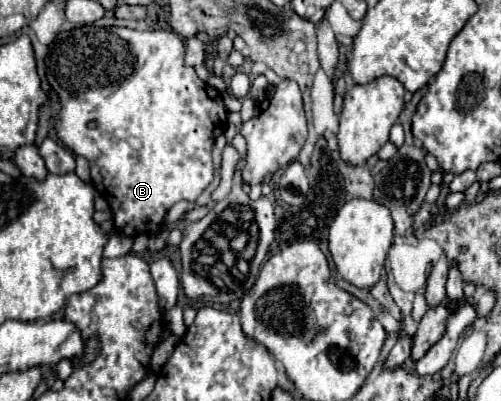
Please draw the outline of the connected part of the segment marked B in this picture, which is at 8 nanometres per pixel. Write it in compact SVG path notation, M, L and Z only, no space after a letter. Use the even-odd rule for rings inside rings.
M82 25L82 27L74 27L70 31L62 31L56 35L54 43L48 49L46 55L46 79L50 83L50 87L56 91L58 101L60 101L60 111L52 115L54 119L54 129L58 139L62 141L64 147L68 147L70 151L74 151L76 155L82 155L88 159L90 163L90 171L92 171L92 181L96 191L108 201L112 215L114 215L114 229L122 231L124 235L138 235L138 233L158 233L160 225L164 223L164 215L166 211L182 201L194 201L198 199L198 195L214 181L214 163L212 163L212 147L218 135L224 133L226 129L226 117L228 111L222 103L222 95L212 89L208 83L200 81L200 77L196 75L194 67L188 67L184 63L184 55L186 55L186 47L180 41L180 37L174 31L168 29L158 29L158 31L138 31L138 29L128 29L128 27L96 27L96 25ZM88 121L98 121L96 129L88 127Z

